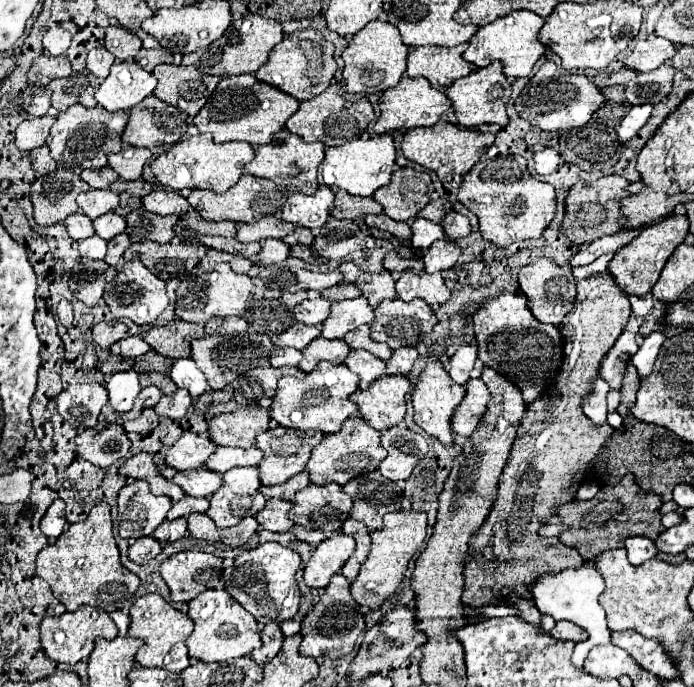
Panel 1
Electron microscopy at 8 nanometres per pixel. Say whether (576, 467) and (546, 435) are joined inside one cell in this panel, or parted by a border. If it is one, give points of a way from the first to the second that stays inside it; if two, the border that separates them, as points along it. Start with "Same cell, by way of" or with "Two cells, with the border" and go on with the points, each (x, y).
Same cell, by way of (540, 447)

